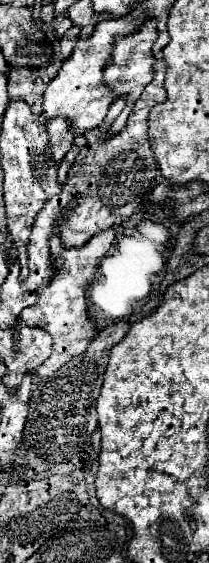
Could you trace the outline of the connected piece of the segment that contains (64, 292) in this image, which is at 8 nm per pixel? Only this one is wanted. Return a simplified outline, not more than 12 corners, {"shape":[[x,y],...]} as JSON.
{"shape":[[115,230],[65,250],[51,238],[57,272],[19,316],[53,341],[33,370],[51,376],[95,338],[85,290]]}

